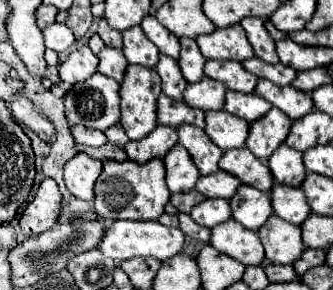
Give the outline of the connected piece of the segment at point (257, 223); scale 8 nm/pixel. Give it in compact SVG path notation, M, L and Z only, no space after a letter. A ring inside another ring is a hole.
M240 185L236 195L230 199L232 217L250 231L258 231L272 215L270 195L256 191L256 187Z

